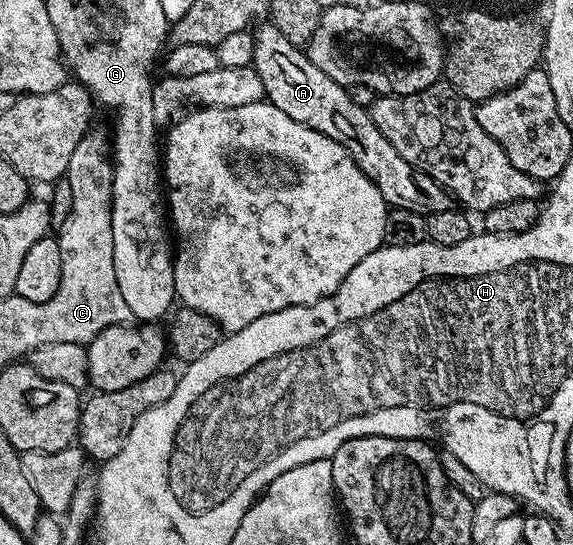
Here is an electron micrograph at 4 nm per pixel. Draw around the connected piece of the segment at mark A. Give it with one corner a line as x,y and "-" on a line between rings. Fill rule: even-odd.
262,22
253,29
254,59
252,67
260,74
260,82
264,82
266,100
276,110
284,110
292,122
300,122
312,130
320,130
320,134
328,134
348,154
352,154
352,162
368,174
368,178
380,190
387,205
391,209
415,212
424,217
431,216
436,210
448,210
455,207
456,201
446,189
441,188
428,174
414,168
400,154
396,154
396,146
376,130
376,122
372,122
369,111
365,107
352,102
342,85
332,82
320,66
310,60
309,55
301,47
293,45
288,38
271,22

